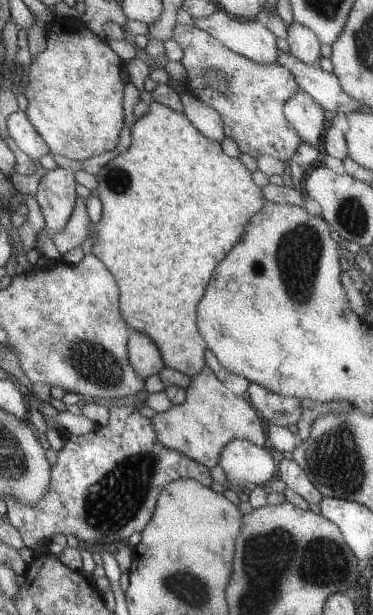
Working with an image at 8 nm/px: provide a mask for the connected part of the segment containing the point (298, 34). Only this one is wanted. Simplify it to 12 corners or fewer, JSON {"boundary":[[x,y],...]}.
{"boundary":[[304,24],[288,26],[289,52],[306,64],[320,61],[318,36]]}

